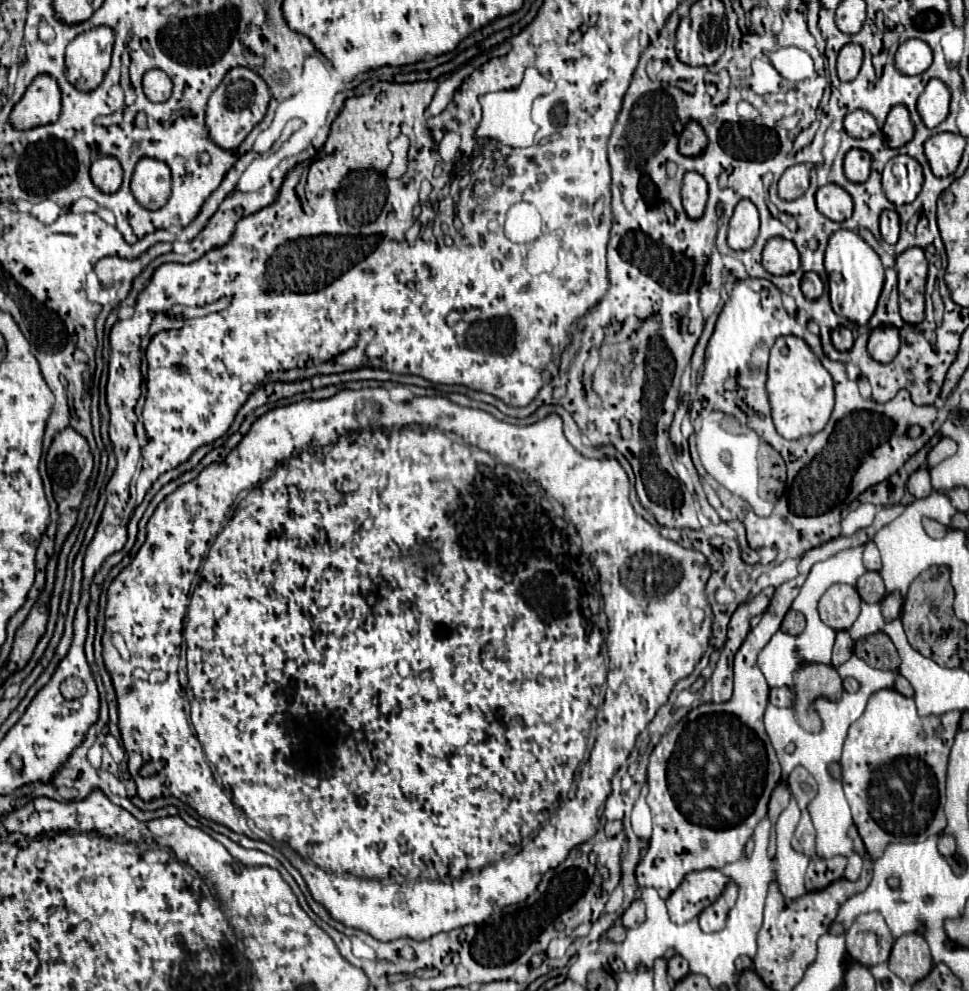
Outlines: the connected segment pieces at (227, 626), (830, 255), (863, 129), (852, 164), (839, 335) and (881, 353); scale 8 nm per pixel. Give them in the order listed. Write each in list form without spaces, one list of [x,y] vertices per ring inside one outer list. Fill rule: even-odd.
[[[376,387],[376,389],[360,389],[360,391],[352,391],[352,389],[342,389],[338,391],[334,397],[330,399],[322,399],[322,401],[314,401],[314,399],[304,399],[300,403],[292,403],[288,407],[278,407],[278,409],[272,409],[268,411],[266,415],[258,417],[254,421],[254,425],[250,427],[250,431],[244,435],[244,439],[228,453],[226,461],[224,463],[212,463],[208,465],[196,479],[180,485],[174,493],[170,493],[168,497],[162,499],[162,503],[158,505],[158,509],[154,511],[154,515],[150,517],[148,521],[148,527],[146,527],[146,541],[144,545],[140,547],[140,551],[136,553],[136,557],[132,559],[132,563],[128,567],[124,567],[120,571],[120,575],[110,583],[108,587],[108,605],[106,605],[106,631],[104,631],[104,637],[102,637],[102,647],[104,647],[104,665],[112,677],[112,683],[114,683],[114,689],[116,689],[116,699],[118,699],[118,726],[120,733],[122,733],[122,743],[124,743],[124,749],[128,753],[128,769],[130,769],[130,775],[138,787],[138,795],[140,799],[144,801],[150,801],[150,799],[156,799],[156,797],[166,797],[166,795],[174,795],[178,797],[180,801],[188,803],[200,817],[204,819],[210,819],[210,821],[216,821],[216,823],[222,823],[226,827],[230,827],[232,831],[236,833],[248,833],[252,835],[252,831],[248,829],[246,825],[246,817],[242,815],[248,815],[250,819],[254,819],[256,827],[262,829],[264,833],[268,833],[274,841],[276,841],[276,847],[278,849],[284,849],[286,851],[286,845],[288,845],[288,861],[302,873],[312,897],[316,903],[324,905],[324,909],[328,909],[328,913],[332,917],[336,917],[336,921],[348,925],[348,927],[354,927],[354,929],[360,929],[360,931],[366,931],[370,933],[374,939],[378,941],[394,941],[398,937],[410,937],[410,939],[416,939],[416,941],[424,941],[424,939],[430,939],[432,935],[440,933],[440,931],[450,931],[450,929],[456,929],[456,927],[464,927],[464,925],[470,925],[470,923],[482,923],[486,921],[492,913],[508,907],[508,905],[514,905],[514,903],[520,903],[524,901],[528,895],[532,895],[542,879],[542,875],[552,869],[552,867],[558,867],[570,853],[570,849],[574,849],[576,845],[588,841],[592,835],[596,835],[596,829],[598,829],[598,811],[600,807],[604,807],[604,801],[606,797],[610,795],[612,787],[610,787],[610,779],[612,775],[618,771],[618,767],[628,759],[630,751],[634,749],[634,743],[636,743],[636,737],[646,729],[648,721],[654,719],[656,711],[668,701],[668,695],[672,691],[672,687],[688,677],[696,663],[700,661],[700,657],[704,655],[706,647],[708,647],[708,639],[710,639],[710,633],[712,633],[712,609],[708,605],[708,599],[706,599],[706,593],[704,593],[704,587],[706,587],[706,581],[710,577],[710,565],[706,561],[706,557],[700,553],[700,551],[694,551],[694,549],[684,549],[682,545],[670,541],[670,539],[664,539],[646,519],[638,517],[628,501],[628,475],[626,471],[620,467],[620,463],[614,459],[614,457],[606,457],[606,459],[588,459],[584,455],[580,455],[570,443],[568,439],[564,437],[562,433],[562,419],[560,415],[556,413],[550,413],[548,417],[532,423],[532,425],[510,425],[506,421],[498,421],[494,415],[486,413],[486,411],[480,411],[480,409],[472,409],[472,407],[462,407],[458,403],[452,403],[450,399],[446,397],[414,397],[412,401],[408,403],[394,403],[388,395],[388,391],[384,387]],[[536,481],[546,489],[546,495],[554,497],[558,503],[564,505],[564,511],[568,513],[568,521],[572,521],[576,525],[576,529],[580,531],[582,535],[582,545],[584,545],[584,551],[588,551],[588,555],[592,557],[594,565],[598,567],[600,571],[600,579],[602,579],[602,593],[600,593],[600,581],[598,581],[598,573],[596,573],[596,567],[588,561],[588,557],[582,553],[582,545],[580,545],[580,539],[578,535],[574,535],[574,531],[570,531],[570,525],[560,517],[556,515],[554,511],[554,505],[550,503],[550,499],[544,495],[544,489],[540,489],[540,485],[536,485]],[[508,523],[514,523],[516,525],[516,531],[520,533],[520,537],[524,537],[524,541],[508,541]],[[508,577],[512,577],[512,585],[516,585],[516,589],[508,589]],[[604,601],[606,601],[606,615],[608,615],[608,637],[606,637],[606,649],[608,649],[608,659],[610,659],[610,669],[607,665],[608,660],[606,654],[604,654],[605,642],[604,633],[606,633],[606,617],[604,617]],[[692,609],[702,609],[704,611],[704,621],[700,625],[696,625],[692,621]],[[138,625],[150,625],[150,629],[158,629],[158,631],[140,631],[140,635],[128,635],[126,637],[126,645],[128,645],[128,651],[130,651],[130,661],[122,661],[122,657],[118,655],[118,651],[114,649],[112,645],[112,635],[114,633],[124,633],[122,629],[138,629]],[[248,653],[248,665],[246,663],[240,663],[240,659]],[[142,669],[144,671],[144,677],[136,677],[134,671]],[[592,717],[596,717],[596,741],[594,741],[594,747],[590,751],[590,757],[584,761],[586,753],[588,753],[588,735],[590,735],[590,725],[592,725]]]
[[[840,229],[829,238],[824,267],[829,277],[829,298],[834,313],[858,325],[868,325],[884,285],[884,267],[878,253],[854,231]]]
[[[858,109],[858,111],[852,111],[844,117],[844,131],[852,137],[866,139],[866,137],[870,137],[878,131],[878,125],[876,125],[876,119],[870,113]]]
[[[852,149],[844,157],[844,175],[852,183],[864,183],[870,175],[870,163],[872,163],[872,159],[866,151]]]
[[[837,327],[831,332],[831,340],[833,346],[838,351],[848,351],[854,344],[852,332],[845,327]]]
[[[876,327],[868,339],[868,353],[878,363],[890,363],[900,349],[900,334],[896,327]]]

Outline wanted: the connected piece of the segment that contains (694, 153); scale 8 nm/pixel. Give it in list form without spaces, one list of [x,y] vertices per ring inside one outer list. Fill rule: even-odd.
[[[690,121],[680,135],[680,153],[686,157],[698,157],[706,149],[706,135],[700,123]]]

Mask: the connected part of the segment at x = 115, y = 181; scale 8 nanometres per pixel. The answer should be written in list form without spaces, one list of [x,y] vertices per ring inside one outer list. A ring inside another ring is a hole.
[[[100,157],[92,163],[90,177],[102,193],[116,193],[122,183],[122,167],[114,157]]]

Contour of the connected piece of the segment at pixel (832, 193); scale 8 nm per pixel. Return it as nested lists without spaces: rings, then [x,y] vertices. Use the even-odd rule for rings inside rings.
[[[824,185],[816,193],[816,205],[832,221],[846,221],[852,215],[852,197],[838,185]]]

